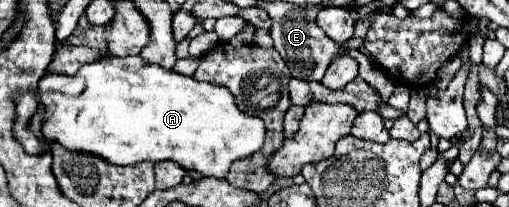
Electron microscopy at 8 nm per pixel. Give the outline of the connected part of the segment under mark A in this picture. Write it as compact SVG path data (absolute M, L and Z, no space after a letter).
M104 56L100 62L82 66L74 76L48 74L40 80L38 94L26 94L16 98L16 134L22 142L24 150L30 154L40 154L40 142L26 128L30 116L36 112L38 104L44 104L44 126L42 134L46 142L62 142L68 150L94 152L104 160L110 160L118 166L138 164L144 160L162 162L172 160L180 164L184 170L196 170L202 176L226 178L230 166L258 152L264 144L266 128L258 116L250 116L236 106L232 92L224 86L216 86L210 82L198 82L192 76L178 74L174 70L166 70L156 64L146 64L140 56Z

